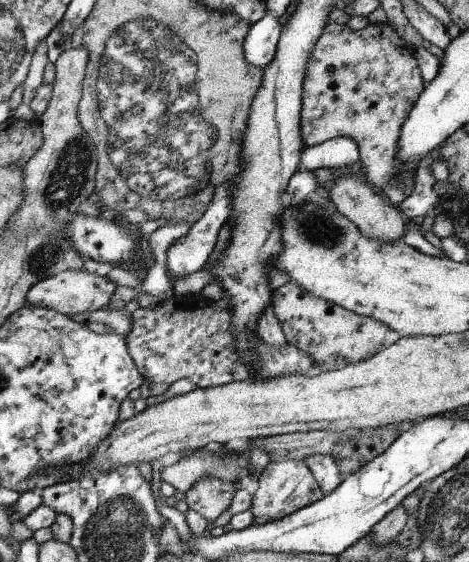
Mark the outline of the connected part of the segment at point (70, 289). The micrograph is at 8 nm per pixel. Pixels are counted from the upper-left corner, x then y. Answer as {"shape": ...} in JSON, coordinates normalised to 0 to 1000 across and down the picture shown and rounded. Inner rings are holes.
{"shape":[[[139,480],[115,491],[81,498],[55,520],[53,537],[68,544],[117,552],[128,559],[173,559],[232,544],[243,505],[226,502],[222,493],[183,482]]]}

